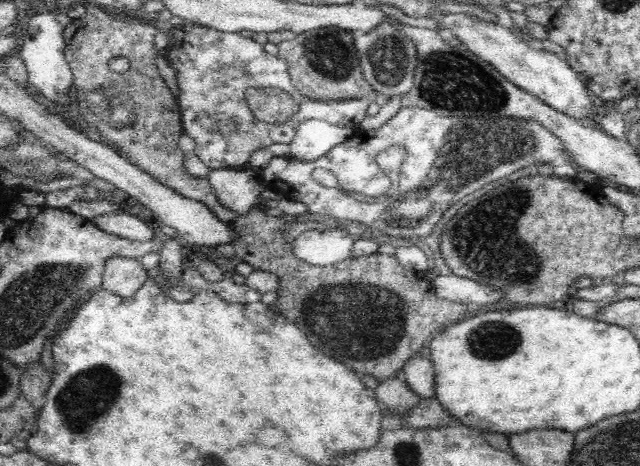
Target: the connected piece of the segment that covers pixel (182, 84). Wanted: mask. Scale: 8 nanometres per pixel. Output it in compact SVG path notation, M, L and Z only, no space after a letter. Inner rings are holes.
M184 22L174 30L175 42L165 52L165 57L177 76L179 87L178 102L182 112L182 127L184 133L195 141L195 153L209 168L236 168L243 163L249 163L251 155L259 149L269 149L275 143L288 143L293 141L296 129L302 121L307 119L325 120L333 125L358 129L359 123L368 117L370 100L347 99L347 102L315 102L304 98L299 89L293 84L287 61L279 55L271 55L264 50L264 44L255 41L251 34L240 32L224 32L199 26L195 23ZM271 86L282 89L294 99L298 111L291 115L285 124L265 124L255 118L252 109L245 98L248 87Z

